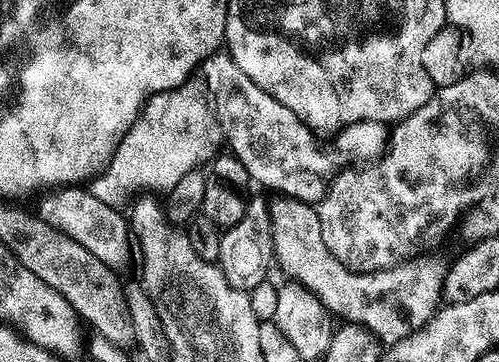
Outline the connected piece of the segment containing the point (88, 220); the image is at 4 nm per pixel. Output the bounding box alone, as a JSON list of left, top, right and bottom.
[38,187,130,271]

